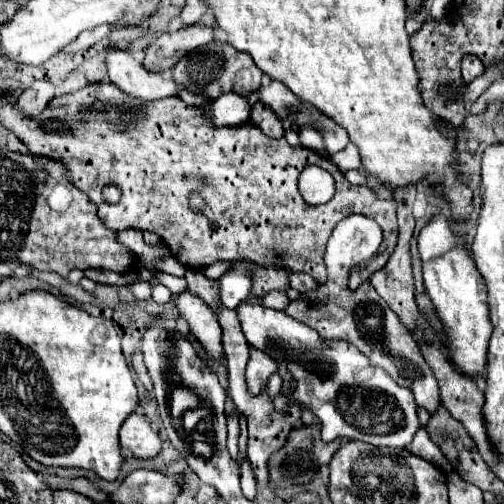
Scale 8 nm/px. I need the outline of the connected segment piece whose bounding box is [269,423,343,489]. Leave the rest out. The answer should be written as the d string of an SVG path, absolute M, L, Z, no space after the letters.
M317 423L293 429L289 433L289 437L287 437L287 443L269 457L271 487L275 489L275 487L287 487L287 485L293 485L293 483L307 483L307 481L311 481L321 465L329 465L333 453L341 447L341 443L343 443L341 439L325 443L321 439L321 427Z

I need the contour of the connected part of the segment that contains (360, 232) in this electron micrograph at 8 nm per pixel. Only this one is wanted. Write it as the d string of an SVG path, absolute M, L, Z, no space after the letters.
M365 215L345 217L331 233L327 243L329 279L347 277L349 267L371 259L383 241L383 231L375 219Z

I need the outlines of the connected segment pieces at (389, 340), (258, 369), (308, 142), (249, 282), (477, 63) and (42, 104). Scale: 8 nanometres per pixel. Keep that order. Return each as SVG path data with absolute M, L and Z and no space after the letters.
M331 283L319 285L315 291L303 293L299 299L289 301L285 313L315 329L323 341L345 341L349 345L355 345L371 361L371 365L385 369L389 377L397 381L397 385L411 389L417 407L427 409L429 415L439 409L439 385L427 363L423 363L417 343L411 339L407 327L399 321L391 307L387 307L387 303L379 299L379 293L369 283L361 283L355 291L349 291L349 287L339 287L339 291L331 291Z
M249 347L249 355L251 357L247 363L247 387L249 387L249 393L257 395L267 385L269 375L277 371L277 361L255 347Z
M303 127L303 131L299 131L299 139L301 139L303 147L309 147L319 153L327 153L323 147L323 141L319 139L319 131L315 131L313 127Z
M239 263L239 267L227 271L221 279L221 301L225 307L235 309L243 299L251 297L251 287L253 287L253 273L245 263Z
M465 55L461 61L461 73L463 79L475 79L475 75L479 75L479 71L483 71L483 61L477 55Z
M35 81L29 89L25 89L19 95L17 107L21 111L27 111L27 115L39 115L53 97L55 97L55 87L51 83Z

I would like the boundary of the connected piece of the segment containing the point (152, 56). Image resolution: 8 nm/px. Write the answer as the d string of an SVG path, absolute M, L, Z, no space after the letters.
M191 25L175 33L159 35L147 49L143 67L153 73L175 67L189 51L213 41L211 25Z

